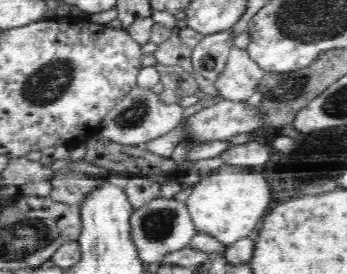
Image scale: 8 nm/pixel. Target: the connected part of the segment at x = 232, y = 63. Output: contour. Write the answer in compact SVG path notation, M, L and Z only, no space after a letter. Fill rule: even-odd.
M234 46L222 70L222 75L214 82L219 91L219 99L234 102L247 101L257 92L265 76L265 71L250 58L247 50Z

